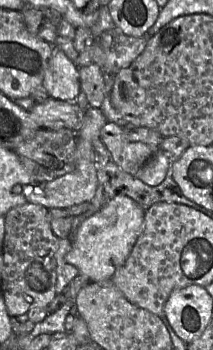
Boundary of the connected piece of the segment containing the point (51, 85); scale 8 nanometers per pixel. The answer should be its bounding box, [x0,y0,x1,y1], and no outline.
[42,45,81,101]

